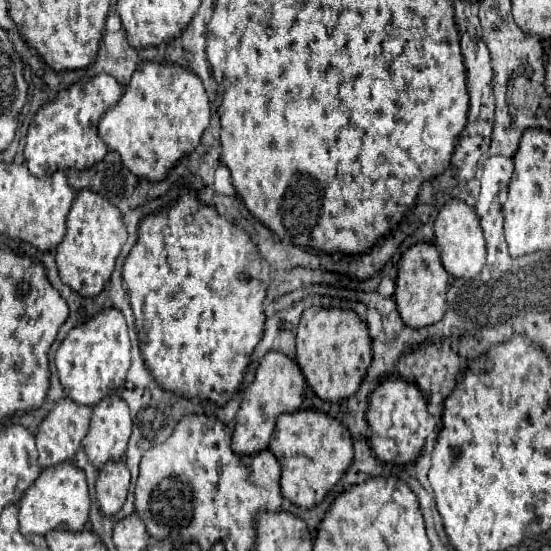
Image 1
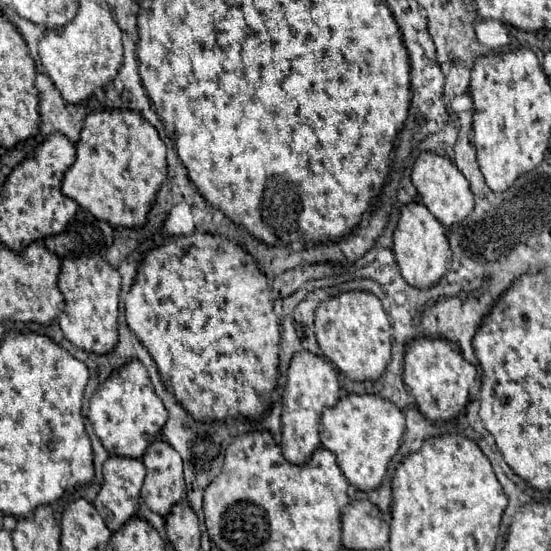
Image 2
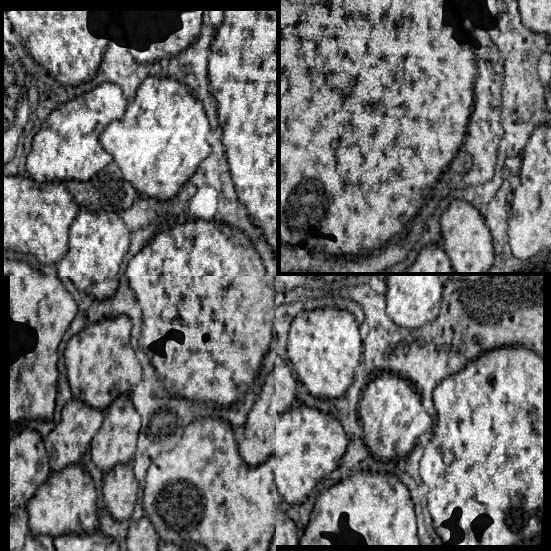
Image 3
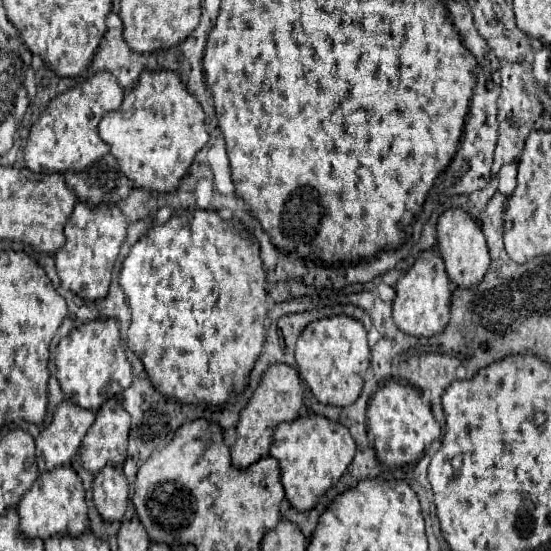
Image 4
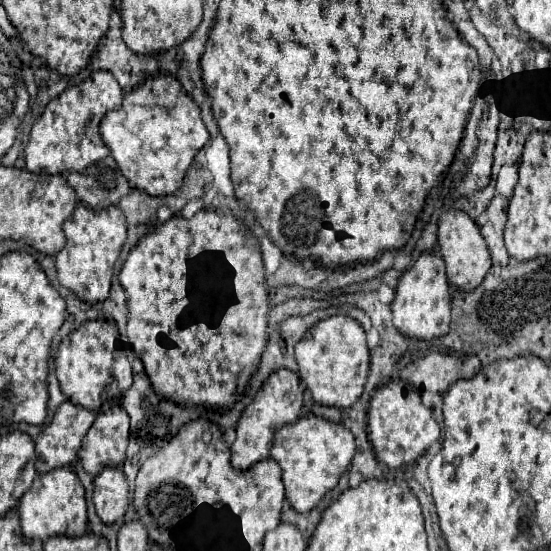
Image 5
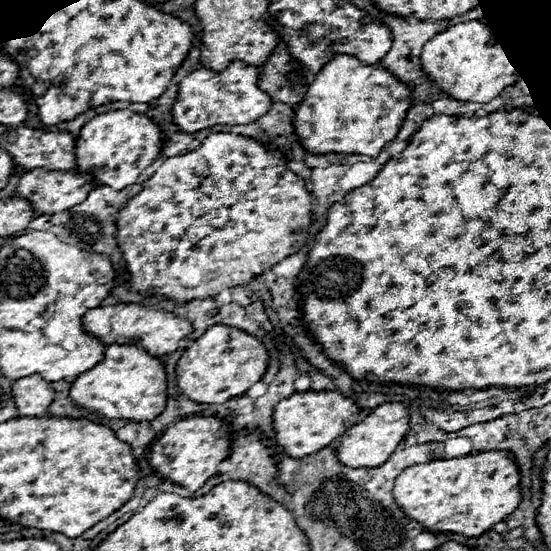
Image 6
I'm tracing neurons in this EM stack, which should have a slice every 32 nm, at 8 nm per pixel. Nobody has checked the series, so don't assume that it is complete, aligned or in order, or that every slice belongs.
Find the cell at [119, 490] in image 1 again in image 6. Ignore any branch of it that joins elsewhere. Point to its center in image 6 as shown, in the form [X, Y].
[13, 214]

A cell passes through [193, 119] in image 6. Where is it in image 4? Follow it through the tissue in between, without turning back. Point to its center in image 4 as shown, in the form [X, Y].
[94, 235]

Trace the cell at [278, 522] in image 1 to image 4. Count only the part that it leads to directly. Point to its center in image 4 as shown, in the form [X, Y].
[286, 546]

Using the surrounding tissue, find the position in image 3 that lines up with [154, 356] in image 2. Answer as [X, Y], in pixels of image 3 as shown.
[145, 316]

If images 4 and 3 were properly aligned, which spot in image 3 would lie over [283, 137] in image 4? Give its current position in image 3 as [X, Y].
[288, 133]

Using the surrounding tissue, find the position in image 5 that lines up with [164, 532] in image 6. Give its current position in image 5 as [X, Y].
[463, 483]

